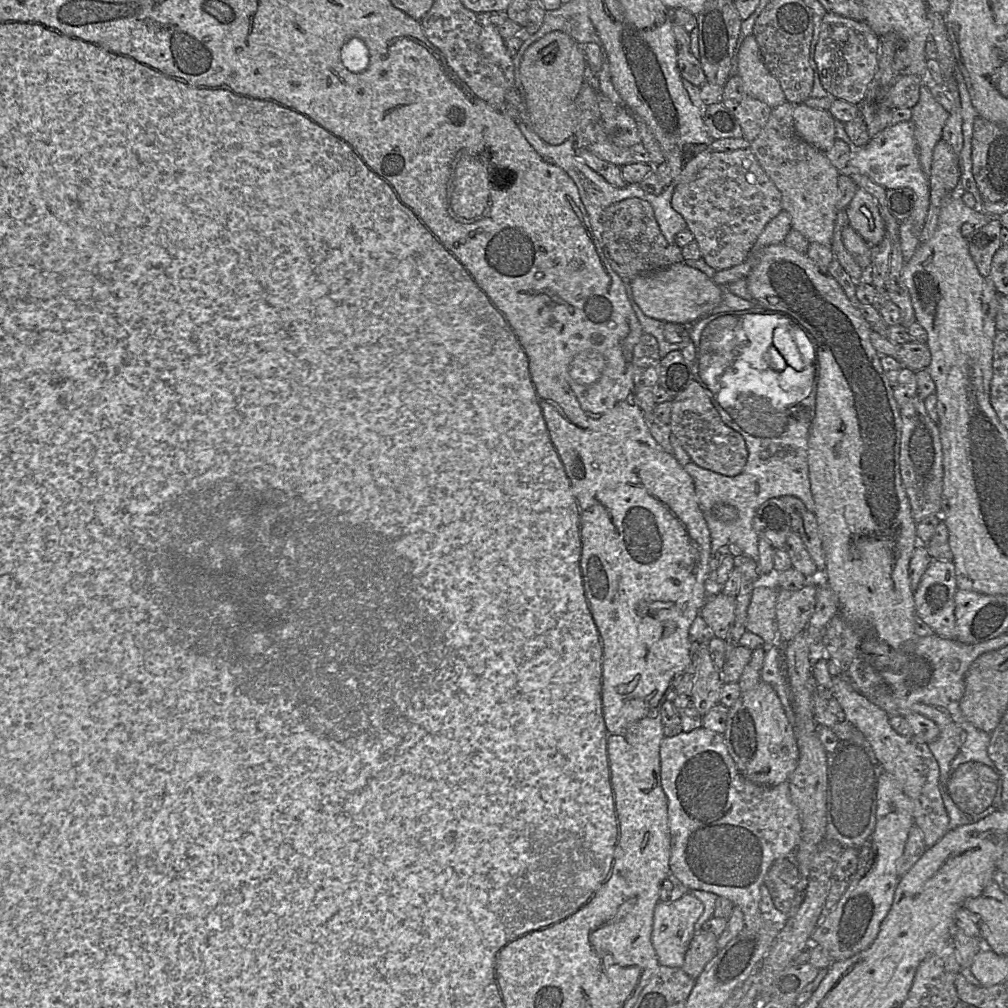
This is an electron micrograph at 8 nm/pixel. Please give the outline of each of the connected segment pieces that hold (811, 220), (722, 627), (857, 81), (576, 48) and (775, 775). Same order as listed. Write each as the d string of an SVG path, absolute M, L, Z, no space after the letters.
M788 101L772 108L769 119L750 149L761 167L776 185L782 196L782 208L789 213L792 228L810 243L831 246L838 212L840 171L827 158L825 152L803 140L794 125L795 104Z
M719 593L708 598L699 615L710 628L712 635L725 640L735 618L736 599Z
M833 13L822 18L819 40L813 60L823 88L836 99L859 105L865 97L877 67L879 37L865 22L858 22Z
M550 32L525 51L520 77L533 131L549 145L560 145L573 138L578 121L576 97L588 78L582 46L563 32Z
M763 681L741 692L735 703L728 708L723 737L739 772L755 784L774 787L787 782L798 766L800 754L794 729L776 691Z

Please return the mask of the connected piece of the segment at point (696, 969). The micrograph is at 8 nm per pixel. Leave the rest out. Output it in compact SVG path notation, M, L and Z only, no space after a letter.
M695 932L681 967L691 978L698 978L706 964L717 954L717 939L718 937L711 932Z

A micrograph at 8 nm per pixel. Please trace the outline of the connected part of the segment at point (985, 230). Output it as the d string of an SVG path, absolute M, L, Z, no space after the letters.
M995 216L988 224L973 231L966 237L970 255L979 273L985 278L990 275L994 254L1002 246L1001 229L1002 225L999 216Z

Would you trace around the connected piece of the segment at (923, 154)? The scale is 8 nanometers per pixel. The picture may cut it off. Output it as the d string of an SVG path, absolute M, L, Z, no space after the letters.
M923 84L920 87L919 100L911 110L910 121L914 127L918 158L922 171L928 178L933 150L942 138L942 130L949 117L949 112L935 100L930 90Z

